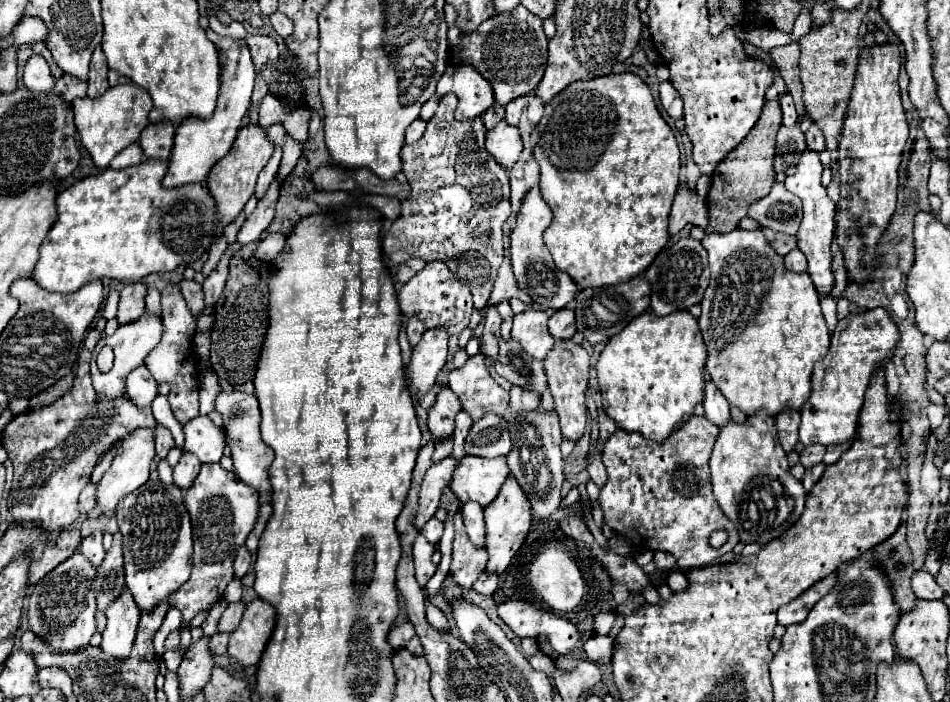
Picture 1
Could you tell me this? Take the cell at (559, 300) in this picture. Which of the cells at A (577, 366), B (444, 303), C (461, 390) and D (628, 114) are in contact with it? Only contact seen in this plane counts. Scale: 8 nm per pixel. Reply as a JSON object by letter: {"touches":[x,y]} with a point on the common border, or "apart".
{"A":"apart","B":"apart","C":"apart","D":{"touches":[546,244]}}

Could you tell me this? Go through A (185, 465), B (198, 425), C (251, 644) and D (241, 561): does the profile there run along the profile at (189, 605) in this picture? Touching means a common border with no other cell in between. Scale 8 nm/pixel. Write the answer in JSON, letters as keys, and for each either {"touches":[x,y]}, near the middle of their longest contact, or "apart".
{"A":{"touches":[194,478]},"B":{"touches":[210,462]},"C":"apart","D":{"touches":[234,559]}}

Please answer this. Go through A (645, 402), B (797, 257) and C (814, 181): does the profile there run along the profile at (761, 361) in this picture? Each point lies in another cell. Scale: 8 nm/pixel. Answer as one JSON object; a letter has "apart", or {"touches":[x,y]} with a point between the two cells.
{"A":{"touches":[705,348]},"B":{"touches":[789,269]},"C":{"touches":[813,283]}}

